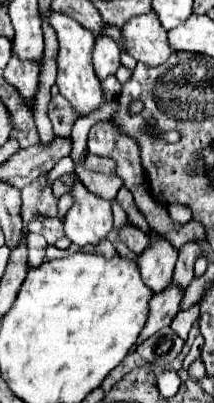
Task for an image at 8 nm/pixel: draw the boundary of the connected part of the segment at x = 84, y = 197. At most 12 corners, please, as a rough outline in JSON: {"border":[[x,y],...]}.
{"border":[[77,178],[65,236],[97,246],[113,228],[111,204]]}

